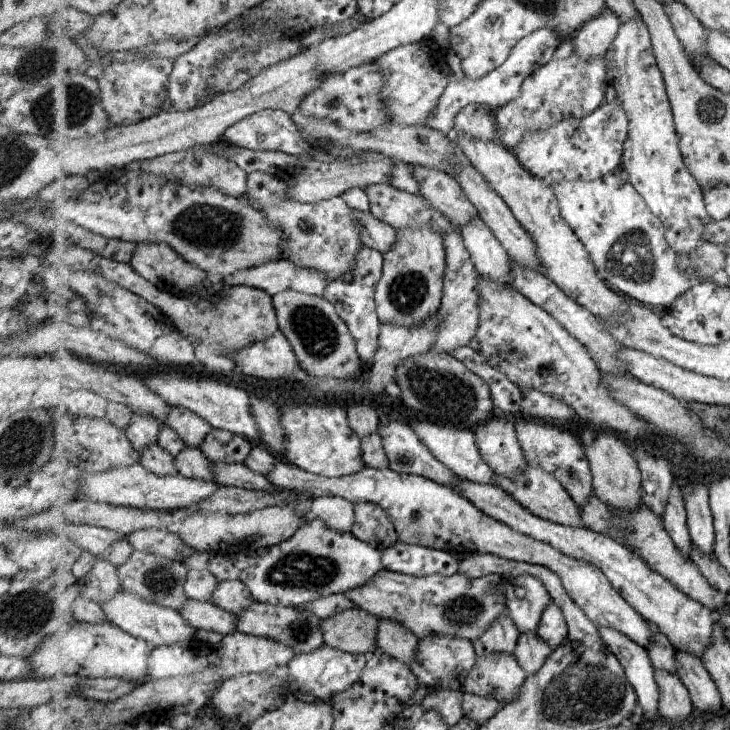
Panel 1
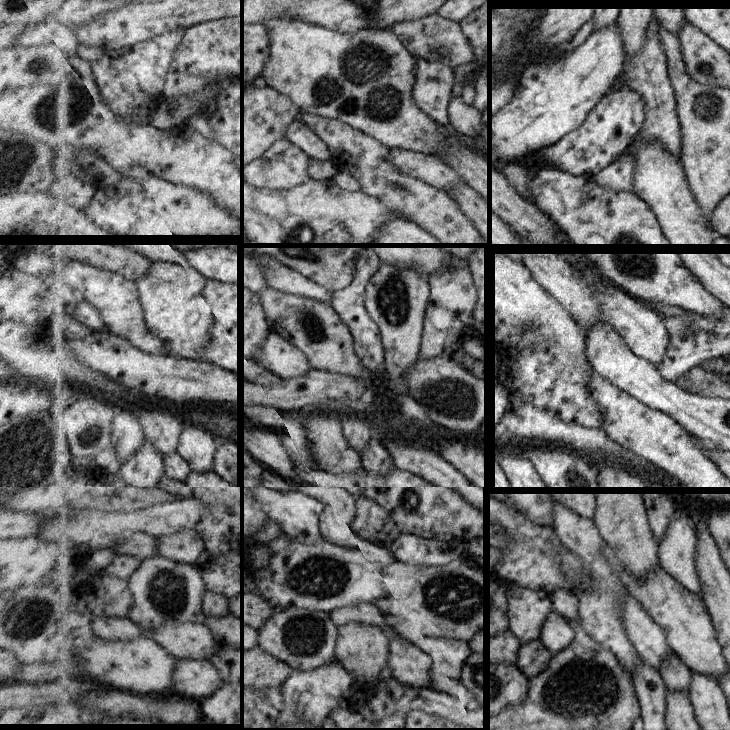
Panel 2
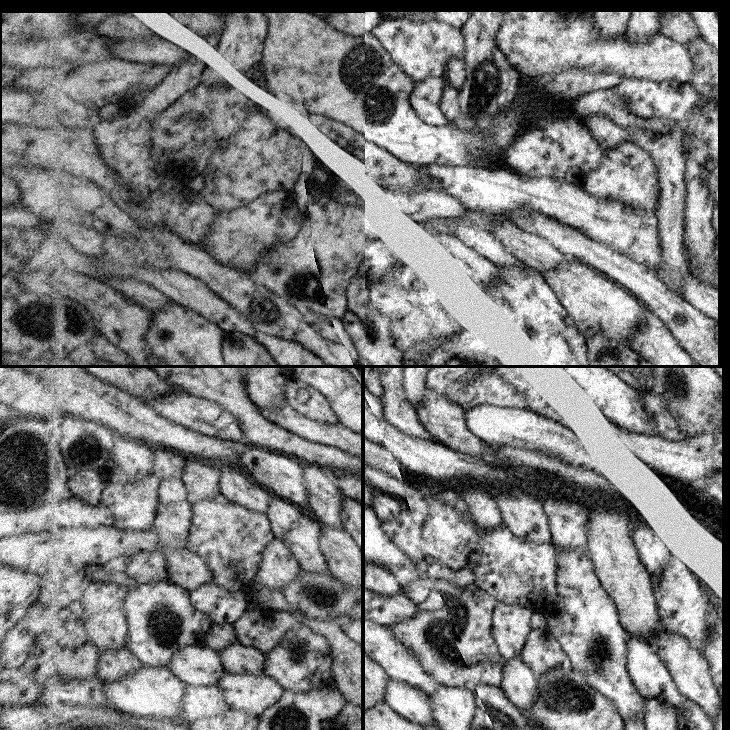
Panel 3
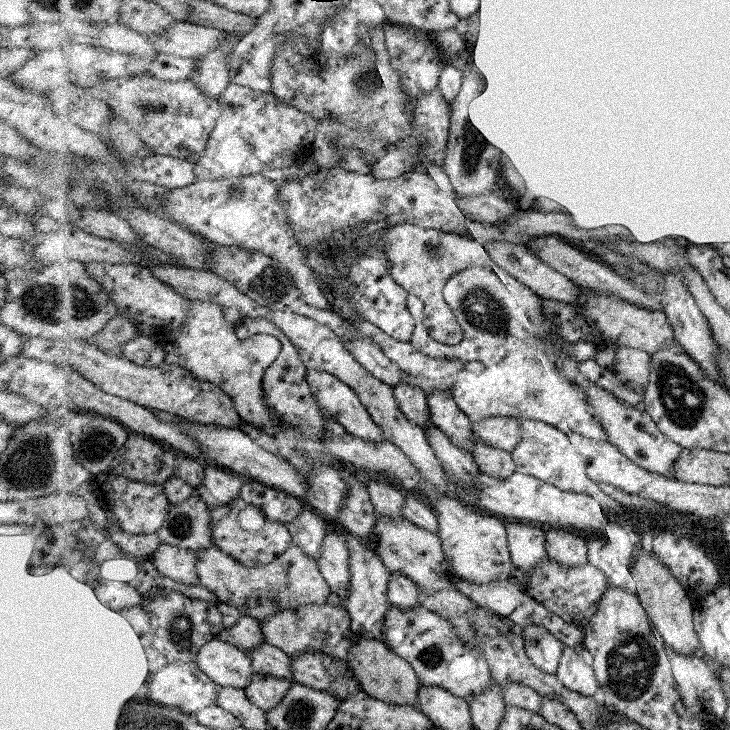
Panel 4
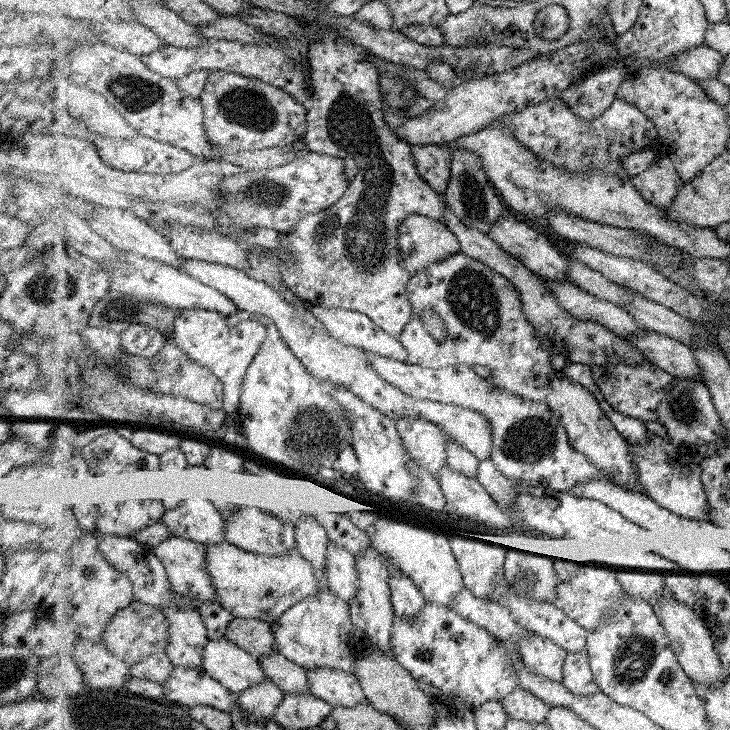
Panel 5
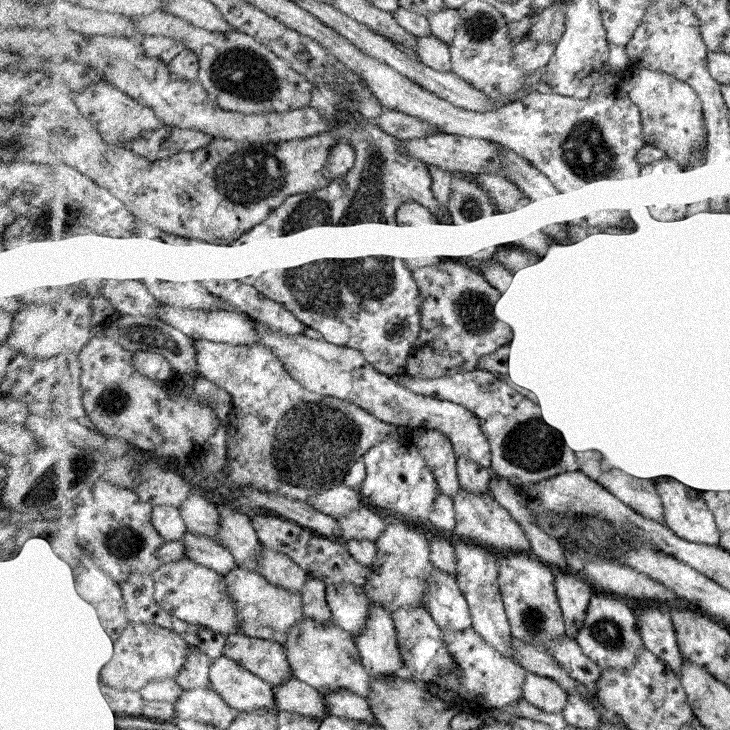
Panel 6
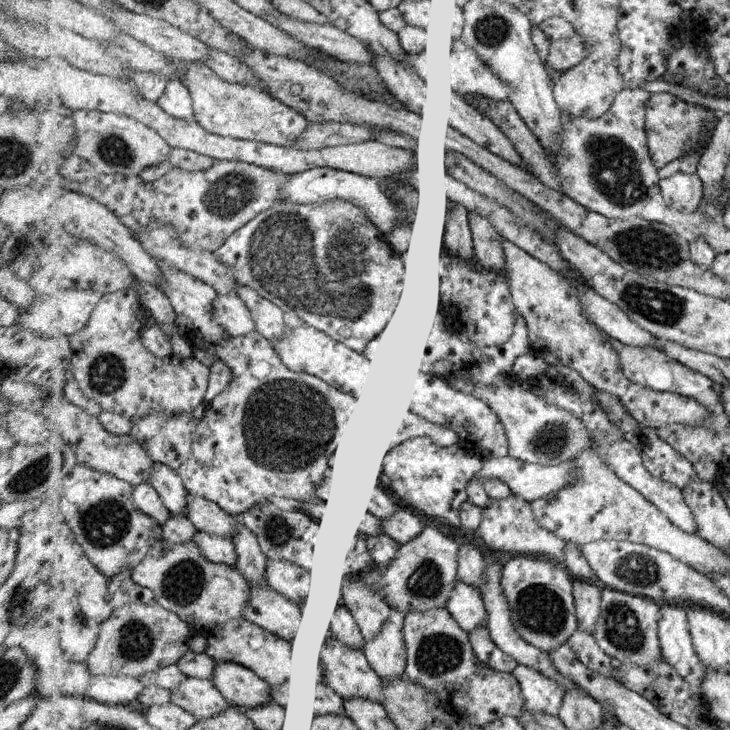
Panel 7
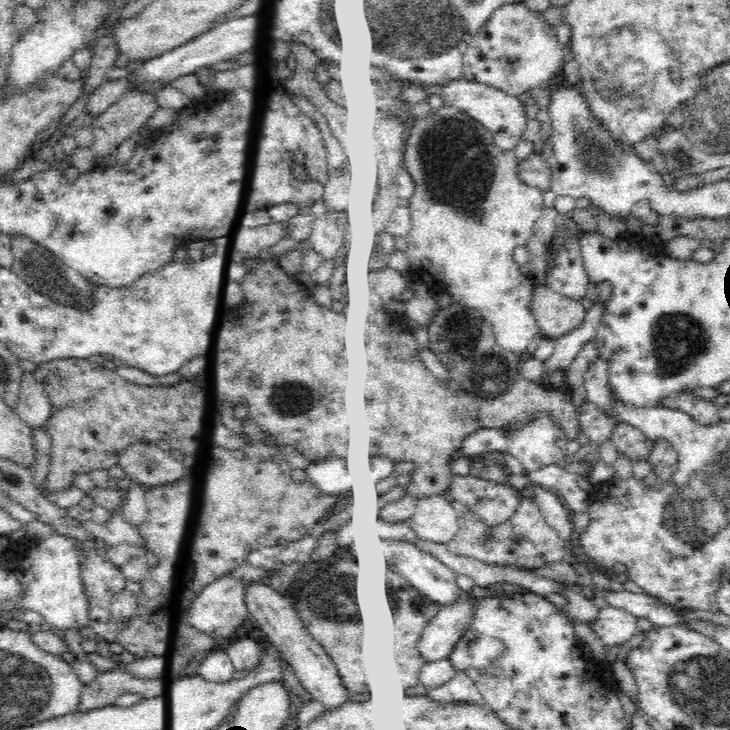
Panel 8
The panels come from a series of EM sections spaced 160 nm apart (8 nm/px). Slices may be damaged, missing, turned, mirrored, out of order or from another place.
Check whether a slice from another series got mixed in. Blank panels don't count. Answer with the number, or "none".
8

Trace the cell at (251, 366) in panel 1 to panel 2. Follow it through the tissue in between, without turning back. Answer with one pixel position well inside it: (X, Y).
(284, 359)

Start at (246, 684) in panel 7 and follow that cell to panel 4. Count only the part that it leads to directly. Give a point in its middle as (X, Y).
(231, 667)

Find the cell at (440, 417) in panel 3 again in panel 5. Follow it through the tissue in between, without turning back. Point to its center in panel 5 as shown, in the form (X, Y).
(500, 487)

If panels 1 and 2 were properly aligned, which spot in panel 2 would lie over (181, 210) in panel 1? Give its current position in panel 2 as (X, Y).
(171, 191)

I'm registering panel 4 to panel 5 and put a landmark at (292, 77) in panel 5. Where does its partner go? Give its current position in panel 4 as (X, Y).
(298, 87)

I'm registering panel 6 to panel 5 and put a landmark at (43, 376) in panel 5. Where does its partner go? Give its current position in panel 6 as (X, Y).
(48, 396)

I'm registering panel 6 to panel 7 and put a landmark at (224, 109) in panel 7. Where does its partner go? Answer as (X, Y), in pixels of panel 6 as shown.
(233, 78)

